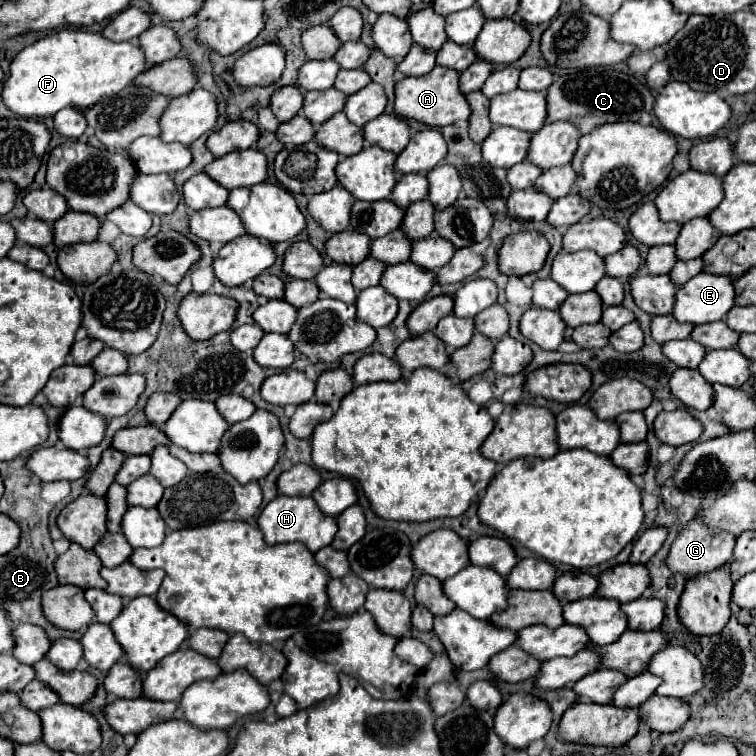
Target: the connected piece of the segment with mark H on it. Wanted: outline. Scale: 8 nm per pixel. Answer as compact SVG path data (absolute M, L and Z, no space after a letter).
M276 496L258 516L258 526L264 532L264 540L268 544L282 544L282 542L304 542L310 552L318 552L320 548L328 546L336 532L338 532L338 522L334 516L324 516L320 514L320 508L316 508L312 496Z

